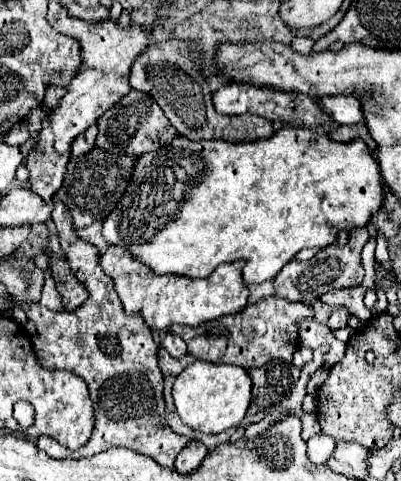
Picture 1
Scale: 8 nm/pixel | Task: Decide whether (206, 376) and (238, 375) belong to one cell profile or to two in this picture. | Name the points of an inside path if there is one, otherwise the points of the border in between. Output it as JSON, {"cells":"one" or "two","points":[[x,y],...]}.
{"cells":"one","points":[[221,371]]}

